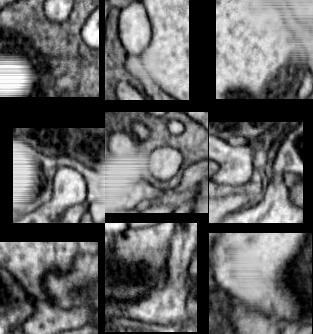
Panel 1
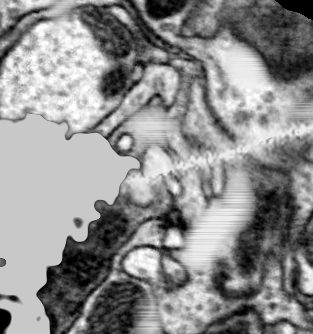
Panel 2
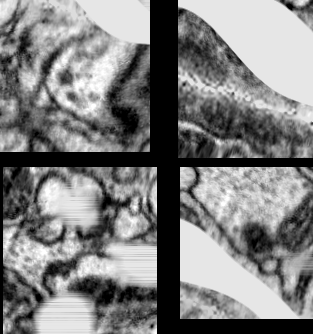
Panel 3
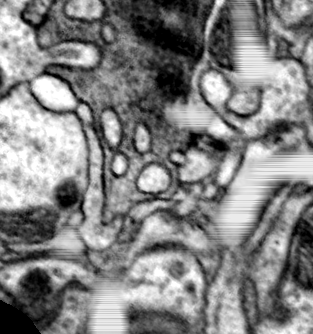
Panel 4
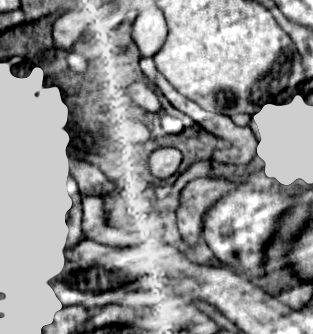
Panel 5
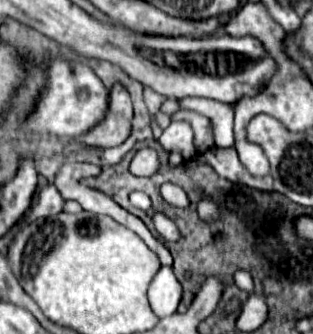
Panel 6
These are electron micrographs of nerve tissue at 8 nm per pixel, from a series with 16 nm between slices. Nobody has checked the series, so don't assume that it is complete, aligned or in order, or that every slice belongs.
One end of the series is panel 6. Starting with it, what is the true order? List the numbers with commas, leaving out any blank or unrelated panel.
6, 5, 4, 3, 2, 1

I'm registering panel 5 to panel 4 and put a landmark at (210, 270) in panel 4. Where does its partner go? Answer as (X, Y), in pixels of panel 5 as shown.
(208, 260)

